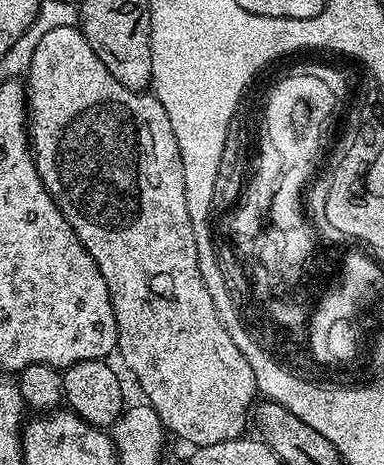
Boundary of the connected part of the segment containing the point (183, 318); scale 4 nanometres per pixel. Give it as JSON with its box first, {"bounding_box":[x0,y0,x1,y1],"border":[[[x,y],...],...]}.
{"bounding_box":[25,27,259,447],"border":[[[55,27],[44,35],[44,40],[36,47],[36,55],[32,55],[30,72],[25,74],[26,100],[28,102],[28,128],[30,131],[30,147],[34,154],[36,171],[44,183],[44,187],[52,195],[56,207],[68,219],[72,231],[84,243],[88,255],[100,267],[100,275],[104,275],[104,283],[108,283],[108,295],[114,308],[114,318],[118,328],[117,356],[122,356],[124,364],[130,368],[132,376],[138,380],[142,388],[145,404],[151,405],[160,415],[167,430],[175,433],[190,447],[220,443],[228,439],[243,436],[248,429],[248,414],[259,396],[256,387],[256,375],[244,359],[240,347],[232,343],[232,335],[228,335],[228,327],[220,323],[220,315],[216,311],[216,303],[212,303],[212,295],[208,295],[208,287],[204,287],[204,279],[200,275],[200,263],[196,251],[196,235],[192,231],[192,219],[188,219],[188,203],[184,199],[184,163],[180,159],[180,143],[176,143],[176,131],[172,131],[172,119],[168,119],[168,111],[158,102],[150,91],[139,91],[124,87],[104,63],[100,63],[100,55],[92,51],[88,39],[84,39],[81,28]]]}

